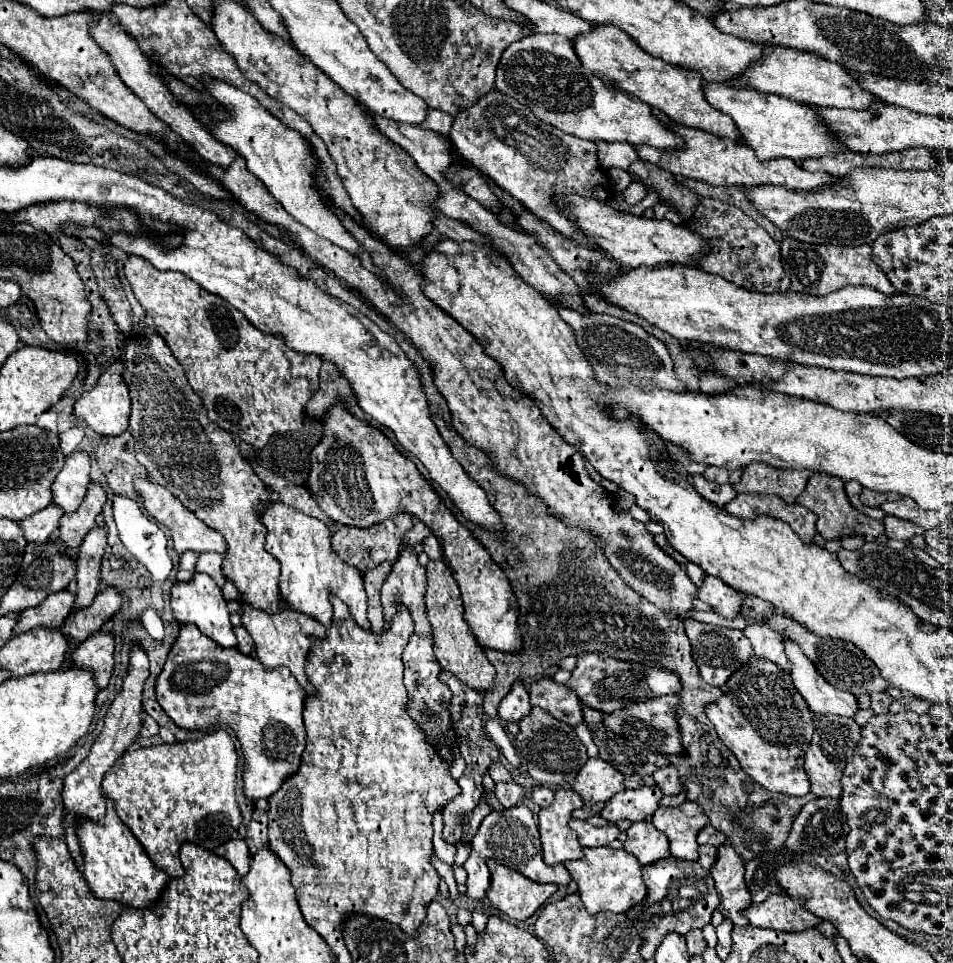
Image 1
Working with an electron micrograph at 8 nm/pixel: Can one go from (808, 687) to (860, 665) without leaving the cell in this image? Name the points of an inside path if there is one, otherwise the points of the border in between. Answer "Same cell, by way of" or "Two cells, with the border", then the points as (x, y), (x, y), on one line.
Two cells, with the border (800, 648), (803, 655), (814, 664), (819, 675), (824, 680), (827, 680), (827, 683), (832, 684), (838, 690), (851, 692), (857, 697)

